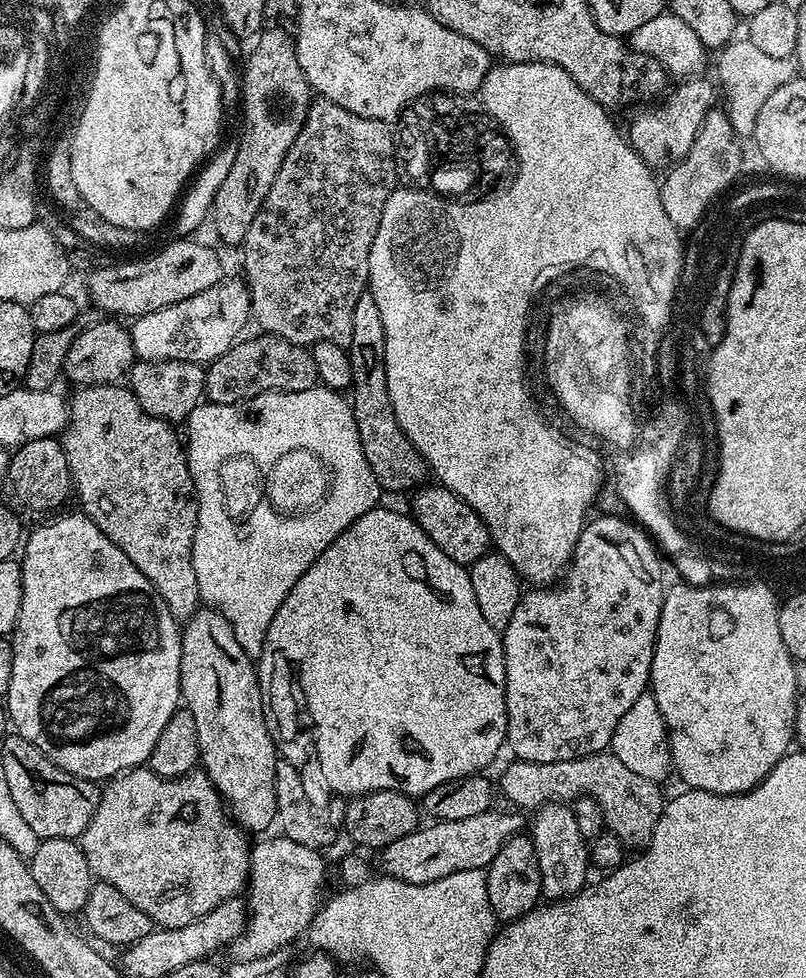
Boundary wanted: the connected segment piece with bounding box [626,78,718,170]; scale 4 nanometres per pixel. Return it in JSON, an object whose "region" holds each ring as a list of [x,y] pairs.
{"region":[[[685,79],[677,83],[680,85],[665,98],[664,104],[658,105],[657,108],[644,108],[641,112],[633,114],[632,121],[629,122],[628,128],[626,127],[628,142],[648,163],[649,168],[660,170],[669,162],[679,162],[690,150],[694,138],[700,132],[700,127],[704,125],[705,118],[713,111],[715,104],[712,103],[716,100],[716,94],[718,98],[717,85],[713,81],[712,85],[710,81],[704,79]]]}

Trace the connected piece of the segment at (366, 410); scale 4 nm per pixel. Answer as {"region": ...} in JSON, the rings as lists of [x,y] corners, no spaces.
{"region":[[[365,290],[358,298],[358,306],[354,306],[352,333],[347,349],[352,371],[350,403],[366,462],[385,493],[411,493],[417,486],[425,483],[424,475],[427,477],[430,469],[420,457],[420,451],[410,442],[408,435],[400,429],[392,409],[388,383],[384,377],[386,330],[382,326],[382,313],[378,311],[371,291]]]}

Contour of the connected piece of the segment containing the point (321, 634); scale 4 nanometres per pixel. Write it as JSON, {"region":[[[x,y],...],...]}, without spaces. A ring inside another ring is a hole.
{"region":[[[377,506],[371,508],[366,514],[362,514],[362,518],[358,518],[346,530],[342,530],[342,534],[338,534],[338,538],[334,538],[334,542],[330,542],[330,546],[326,546],[326,550],[322,550],[322,554],[318,554],[318,558],[306,570],[306,574],[302,574],[302,578],[298,578],[298,582],[294,582],[294,586],[290,590],[290,594],[286,594],[286,598],[282,602],[282,606],[278,606],[278,612],[274,614],[274,622],[270,622],[270,626],[266,630],[266,638],[264,645],[258,657],[258,675],[260,677],[260,693],[262,694],[262,706],[264,707],[264,717],[266,718],[266,726],[270,730],[272,740],[276,743],[276,751],[283,759],[288,760],[300,772],[301,780],[305,786],[305,793],[315,806],[321,806],[328,800],[328,795],[333,792],[336,796],[344,796],[343,798],[351,798],[354,796],[365,796],[368,792],[381,792],[382,790],[390,790],[391,792],[405,792],[407,796],[413,798],[423,798],[430,790],[434,790],[434,786],[442,786],[442,782],[450,782],[454,778],[462,778],[463,776],[471,776],[484,770],[487,764],[491,765],[497,757],[501,755],[506,744],[508,734],[508,715],[506,714],[506,662],[504,661],[504,642],[501,633],[494,630],[494,626],[486,623],[486,618],[482,618],[482,610],[478,610],[478,598],[474,598],[474,586],[470,586],[470,578],[468,577],[468,568],[465,565],[454,562],[454,558],[450,558],[441,548],[434,546],[434,542],[430,542],[430,538],[418,527],[416,521],[411,515],[395,512],[392,508],[384,508],[385,506]]]}

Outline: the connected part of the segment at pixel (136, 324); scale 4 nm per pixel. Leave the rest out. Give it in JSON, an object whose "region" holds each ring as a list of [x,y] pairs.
{"region":[[[221,279],[220,283],[177,304],[154,310],[131,321],[134,350],[141,360],[181,359],[207,366],[237,343],[244,323],[250,320],[248,285],[243,279]]]}

